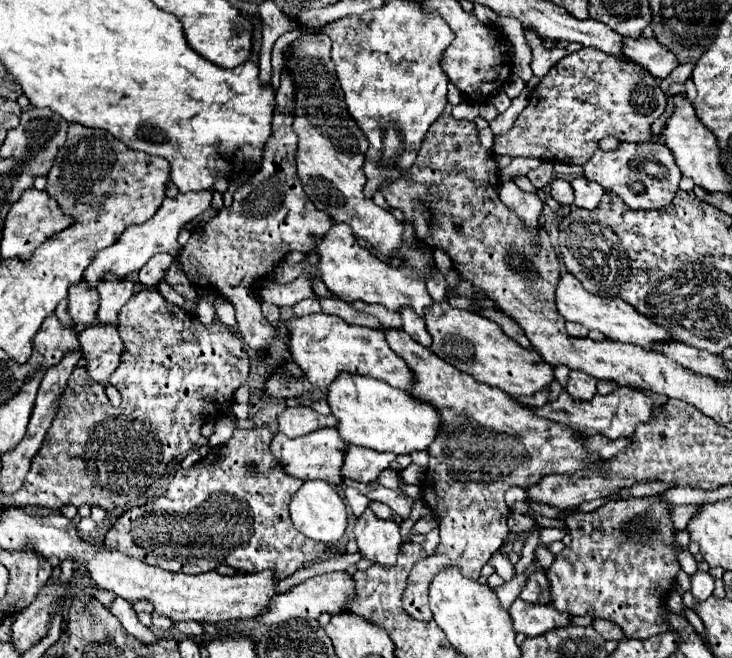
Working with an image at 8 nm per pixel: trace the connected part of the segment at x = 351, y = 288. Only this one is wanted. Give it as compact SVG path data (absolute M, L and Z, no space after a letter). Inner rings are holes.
M336 222L330 232L324 234L324 238L314 238L316 248L314 252L318 254L318 270L320 276L330 292L334 296L354 302L354 300L364 300L368 304L384 304L388 310L400 310L402 306L412 306L414 310L424 310L426 306L432 304L430 294L426 290L426 284L420 278L406 276L400 268L390 266L388 262L382 262L378 256L362 248L354 234L352 228L344 222Z

